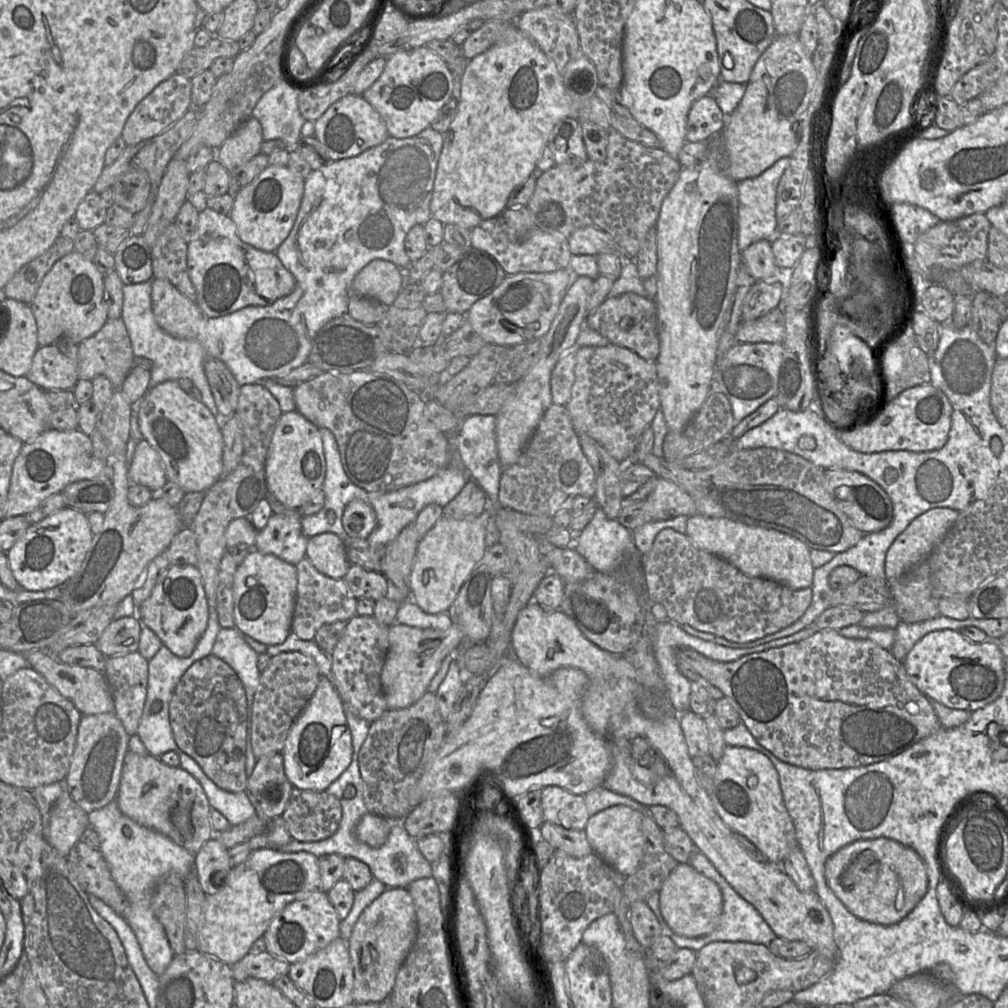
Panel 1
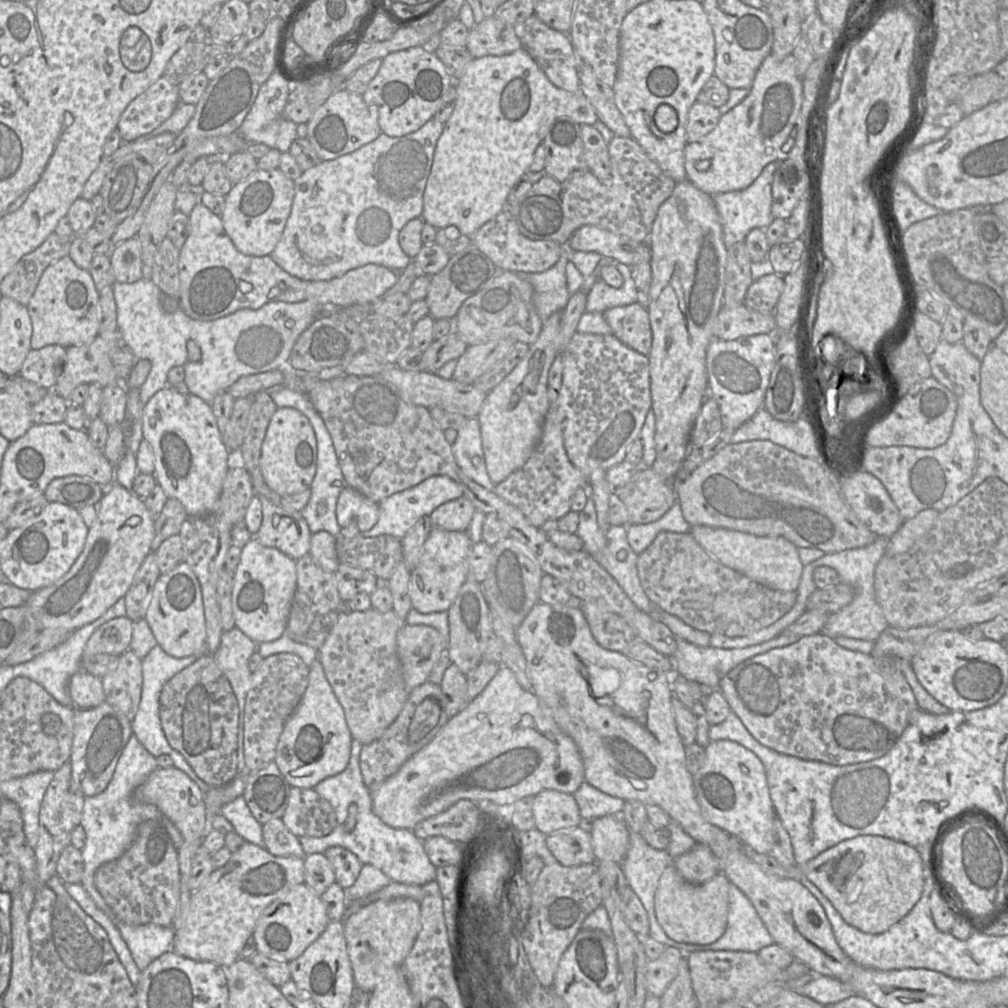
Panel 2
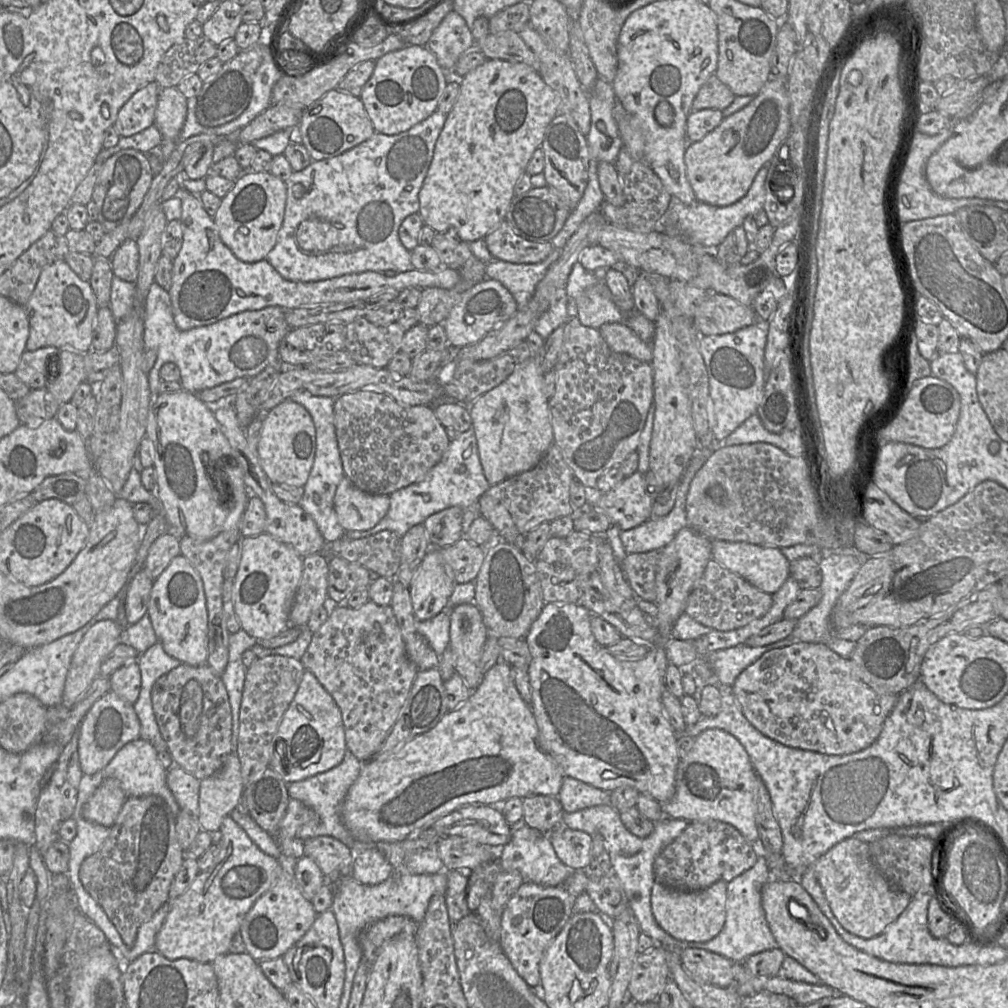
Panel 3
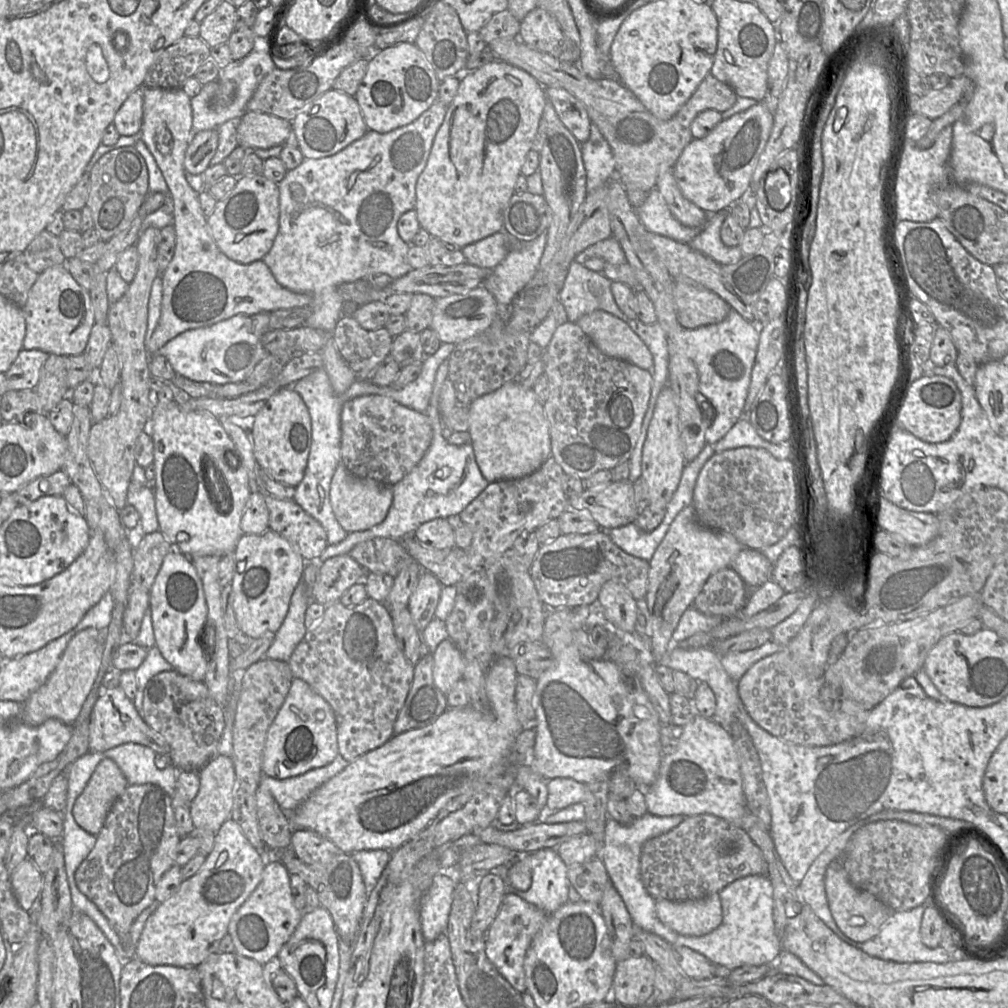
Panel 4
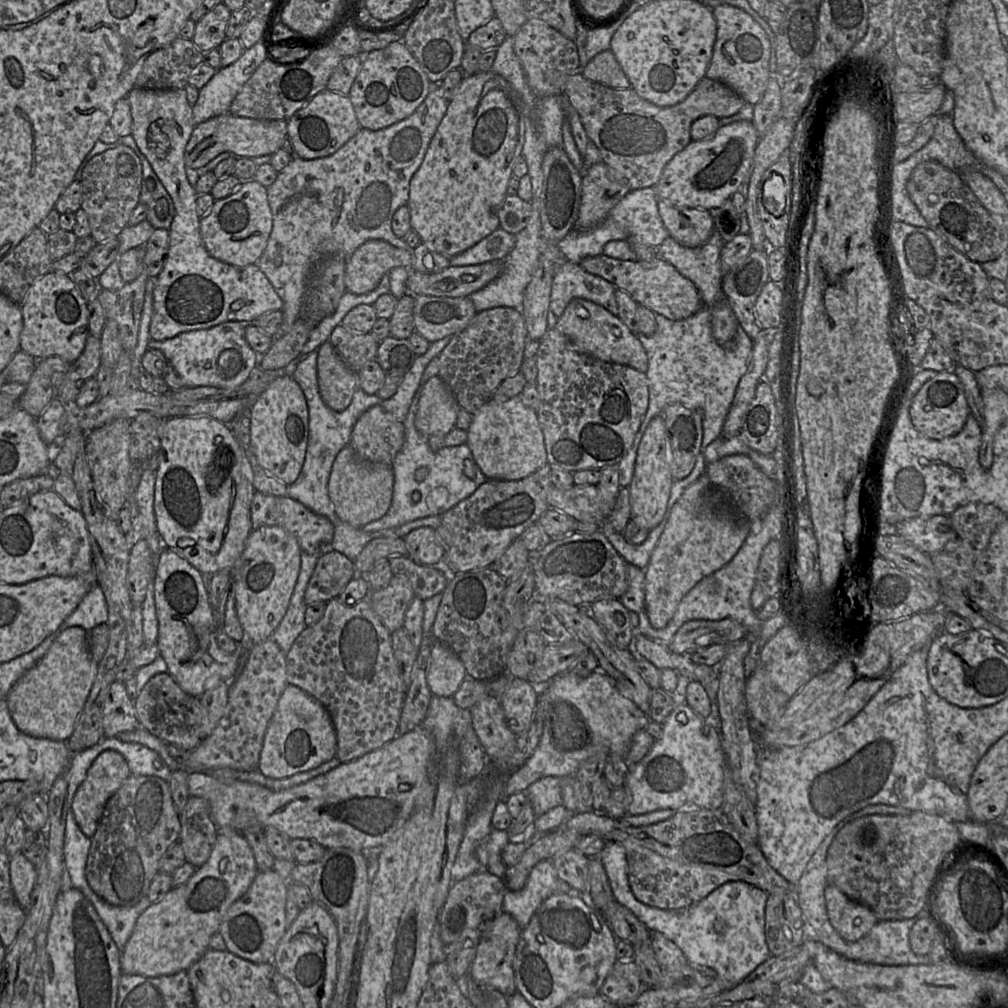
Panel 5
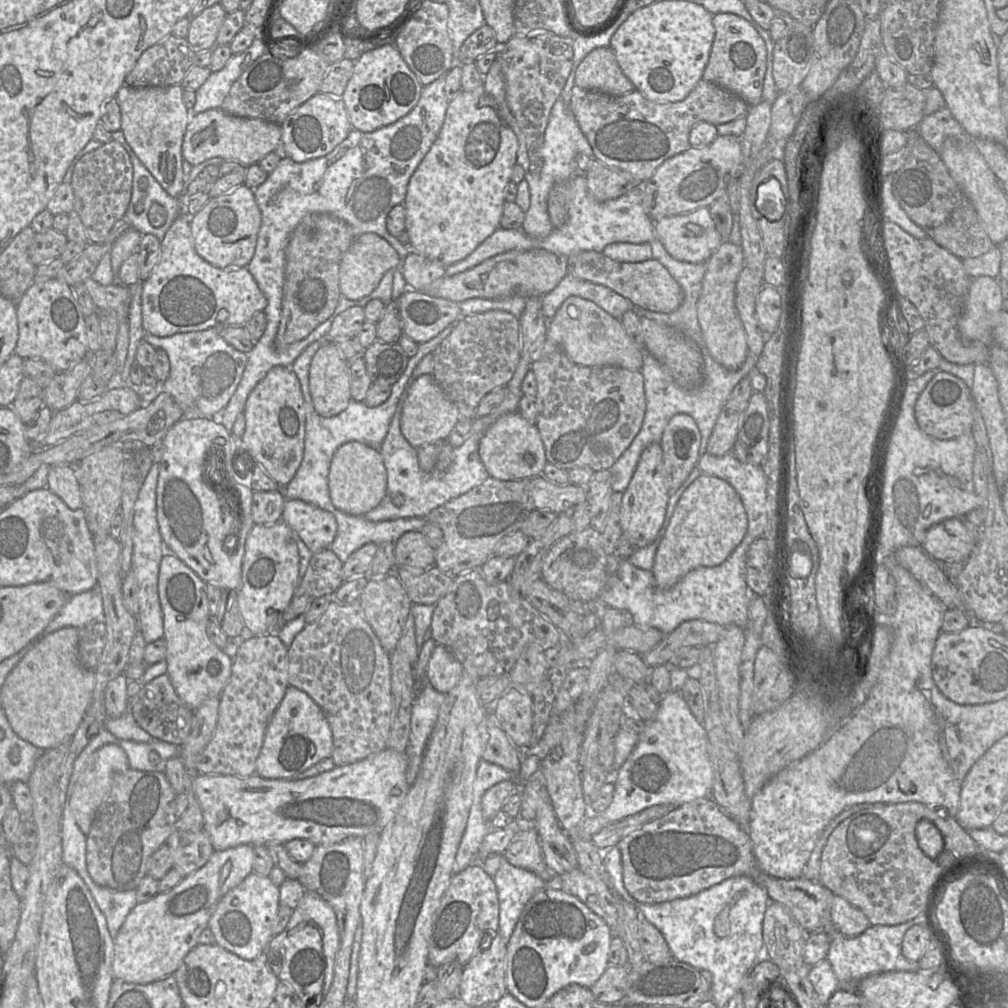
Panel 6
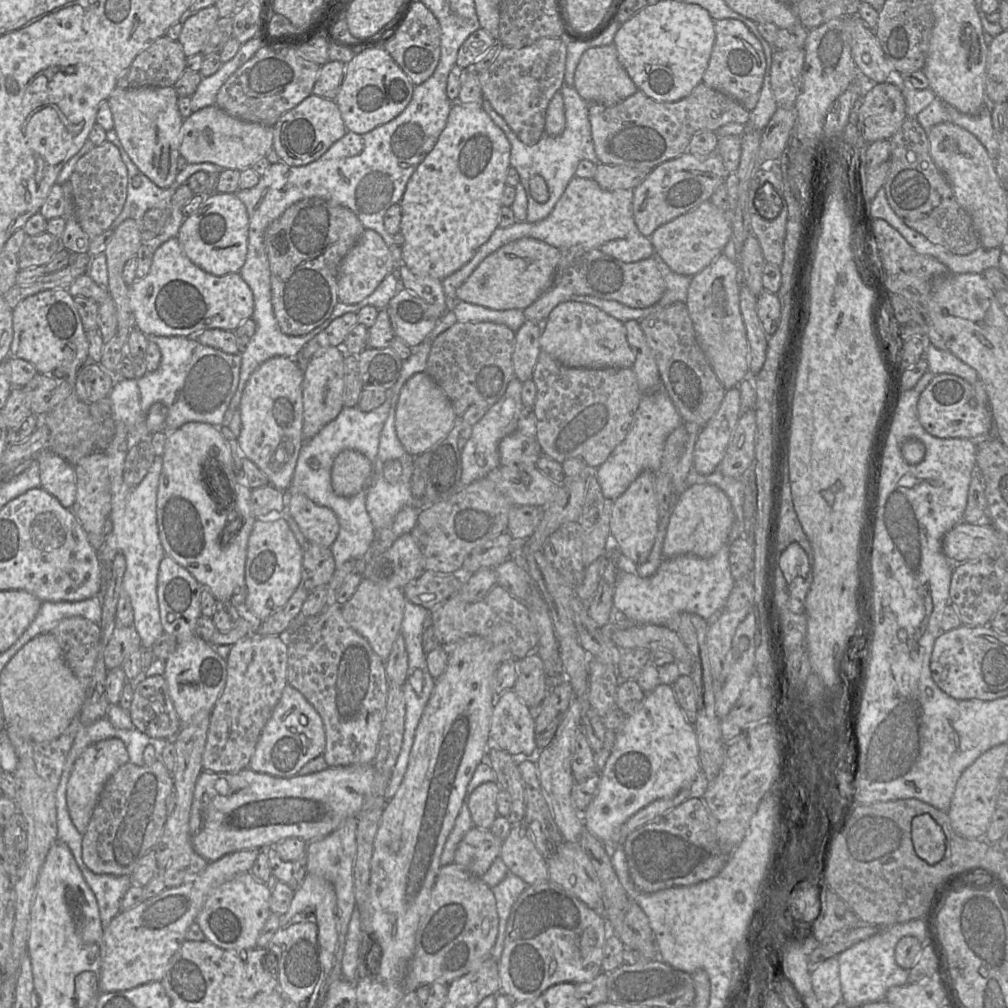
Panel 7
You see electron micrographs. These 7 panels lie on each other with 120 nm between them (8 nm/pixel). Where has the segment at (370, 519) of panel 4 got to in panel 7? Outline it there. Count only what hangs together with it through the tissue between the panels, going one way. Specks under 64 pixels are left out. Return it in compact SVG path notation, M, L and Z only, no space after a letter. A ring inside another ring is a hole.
M356 450L341 451L333 462L331 483L336 495L352 497L367 490L374 463Z

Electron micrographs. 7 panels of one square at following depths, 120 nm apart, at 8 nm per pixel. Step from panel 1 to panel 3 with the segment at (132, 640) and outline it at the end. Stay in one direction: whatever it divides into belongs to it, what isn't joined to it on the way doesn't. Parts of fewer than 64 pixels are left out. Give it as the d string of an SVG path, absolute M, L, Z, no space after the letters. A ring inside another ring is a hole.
M102 620L87 631L73 655L65 681L61 705L71 708L89 688L94 679L99 676L100 666L104 659L120 642L125 641L124 628L122 621Z

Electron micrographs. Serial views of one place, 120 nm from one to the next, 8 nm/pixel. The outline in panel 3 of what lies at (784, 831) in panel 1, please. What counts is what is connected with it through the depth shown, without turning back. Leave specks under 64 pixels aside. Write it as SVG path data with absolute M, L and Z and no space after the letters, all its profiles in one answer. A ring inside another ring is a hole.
M711 728L695 737L688 754L680 759L676 773L676 792L671 800L662 803L663 816L684 819L688 822L718 820L734 826L750 843L759 843L756 825L755 782L760 778L743 745L728 732Z

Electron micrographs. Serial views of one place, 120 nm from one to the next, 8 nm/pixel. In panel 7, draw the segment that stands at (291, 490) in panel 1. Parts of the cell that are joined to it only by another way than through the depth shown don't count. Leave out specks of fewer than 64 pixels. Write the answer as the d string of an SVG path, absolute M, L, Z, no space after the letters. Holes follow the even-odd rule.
M283 356L263 362L249 377L239 404L241 418L238 447L281 491L291 485L303 446L303 378L296 361Z

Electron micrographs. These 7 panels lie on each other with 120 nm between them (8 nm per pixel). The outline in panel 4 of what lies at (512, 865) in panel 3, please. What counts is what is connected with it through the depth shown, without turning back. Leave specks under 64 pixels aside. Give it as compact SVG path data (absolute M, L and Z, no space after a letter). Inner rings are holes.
M543 848L528 854L532 869L530 888L520 891L508 886L507 893L520 896L545 913L552 913L569 901L571 883L567 877L568 867L554 848Z

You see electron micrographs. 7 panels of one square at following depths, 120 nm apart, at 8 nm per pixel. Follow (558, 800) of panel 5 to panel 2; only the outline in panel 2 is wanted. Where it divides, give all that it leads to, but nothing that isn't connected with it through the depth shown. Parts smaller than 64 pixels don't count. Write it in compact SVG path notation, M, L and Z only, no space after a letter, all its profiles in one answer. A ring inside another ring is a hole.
M584 781L573 793L584 821L605 815L620 815L625 800L600 791Z

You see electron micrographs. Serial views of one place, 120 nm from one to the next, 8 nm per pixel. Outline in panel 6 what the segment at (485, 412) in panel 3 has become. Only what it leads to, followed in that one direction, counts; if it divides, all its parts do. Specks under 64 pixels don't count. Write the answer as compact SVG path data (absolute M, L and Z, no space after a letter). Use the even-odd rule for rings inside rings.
M518 411L501 416L488 428L480 440L478 453L489 476L501 481L541 475L547 463L544 445L536 425L525 420Z

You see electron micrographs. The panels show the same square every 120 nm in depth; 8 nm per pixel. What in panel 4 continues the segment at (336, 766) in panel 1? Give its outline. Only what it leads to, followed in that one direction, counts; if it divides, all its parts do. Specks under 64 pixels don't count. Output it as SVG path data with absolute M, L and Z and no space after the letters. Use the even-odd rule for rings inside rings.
M294 678L289 693L269 728L263 752L263 775L286 779L331 763L339 754L337 724L331 705L311 686Z

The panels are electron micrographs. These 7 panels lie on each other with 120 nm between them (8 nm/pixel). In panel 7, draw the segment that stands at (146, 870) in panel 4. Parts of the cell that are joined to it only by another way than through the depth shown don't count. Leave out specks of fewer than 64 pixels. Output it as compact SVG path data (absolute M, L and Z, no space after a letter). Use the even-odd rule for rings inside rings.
M161 760L138 766L127 762L107 780L82 838L82 858L95 874L130 876L140 859L160 839L168 817L166 798L174 789L171 772Z

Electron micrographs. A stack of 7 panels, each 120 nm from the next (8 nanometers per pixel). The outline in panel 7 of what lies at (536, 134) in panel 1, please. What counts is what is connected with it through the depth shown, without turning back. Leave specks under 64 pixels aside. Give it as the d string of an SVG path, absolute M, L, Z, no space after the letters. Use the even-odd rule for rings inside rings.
M453 102L447 123L440 134L435 146L416 167L409 178L405 192L401 198L401 222L400 232L404 237L404 243L401 248L401 263L404 264L412 273L419 276L429 276L443 280L462 268L474 256L477 249L482 246L492 235L494 230L499 227L500 213L503 191L506 186L507 170L510 167L510 143L504 132L492 121L489 115L480 105L463 105L459 102Z

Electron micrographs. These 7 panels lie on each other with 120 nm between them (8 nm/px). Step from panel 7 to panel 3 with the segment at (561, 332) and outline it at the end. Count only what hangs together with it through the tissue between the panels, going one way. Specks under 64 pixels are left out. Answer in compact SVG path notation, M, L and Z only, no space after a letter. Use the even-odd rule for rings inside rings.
M605 323L598 330L612 351L627 354L642 362L651 363L651 344L643 342L625 324Z

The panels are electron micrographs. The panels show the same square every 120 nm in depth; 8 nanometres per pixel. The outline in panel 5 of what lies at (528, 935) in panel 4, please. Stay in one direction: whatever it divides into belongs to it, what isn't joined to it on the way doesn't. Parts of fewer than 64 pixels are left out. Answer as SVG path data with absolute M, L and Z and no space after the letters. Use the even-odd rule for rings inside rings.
M503 912L490 928L482 933L476 955L469 970L469 976L479 984L492 986L506 997L516 993L513 960L521 932L522 928L516 920L508 913Z

